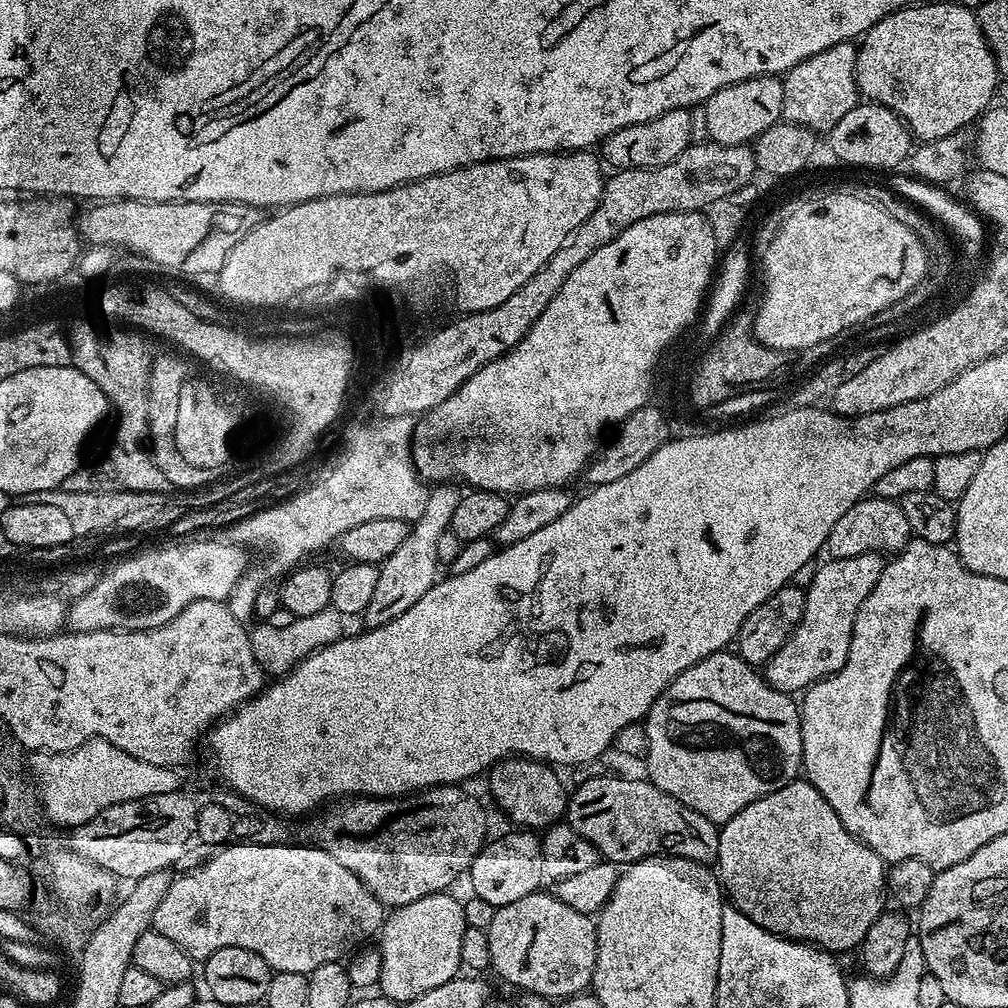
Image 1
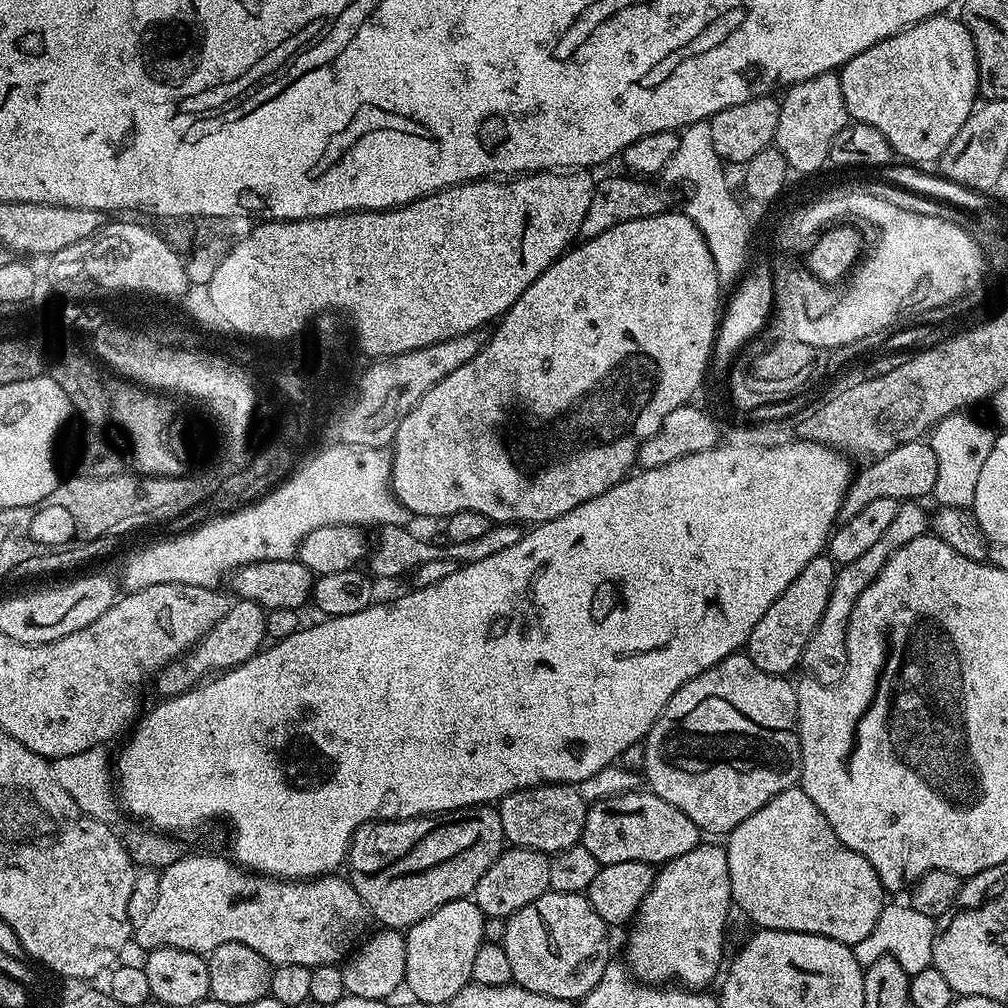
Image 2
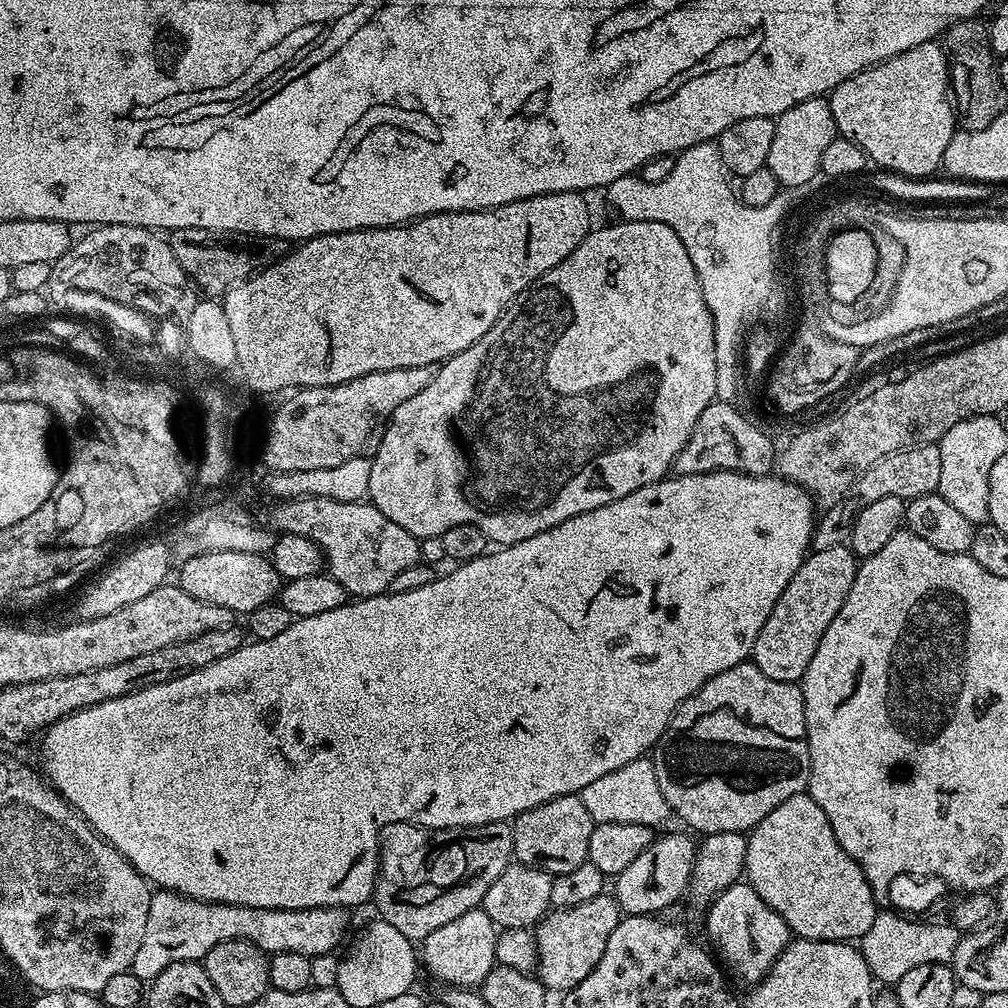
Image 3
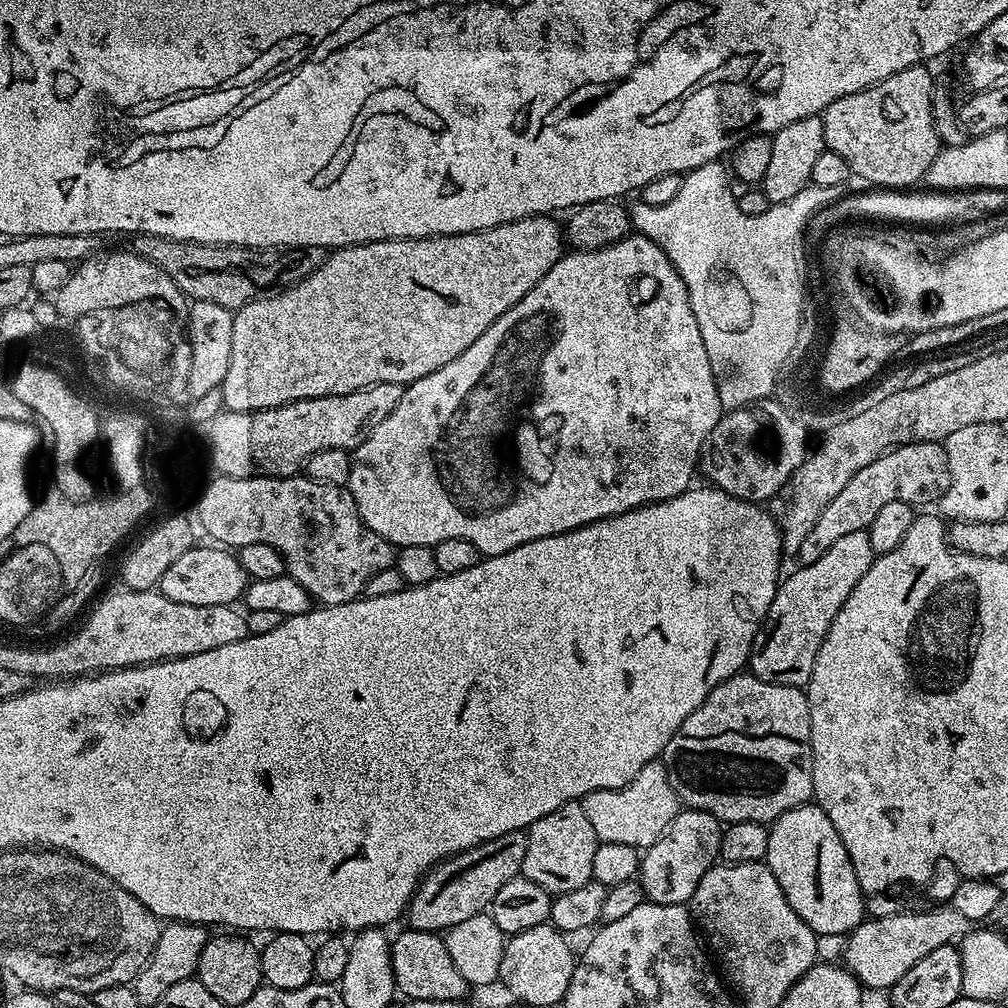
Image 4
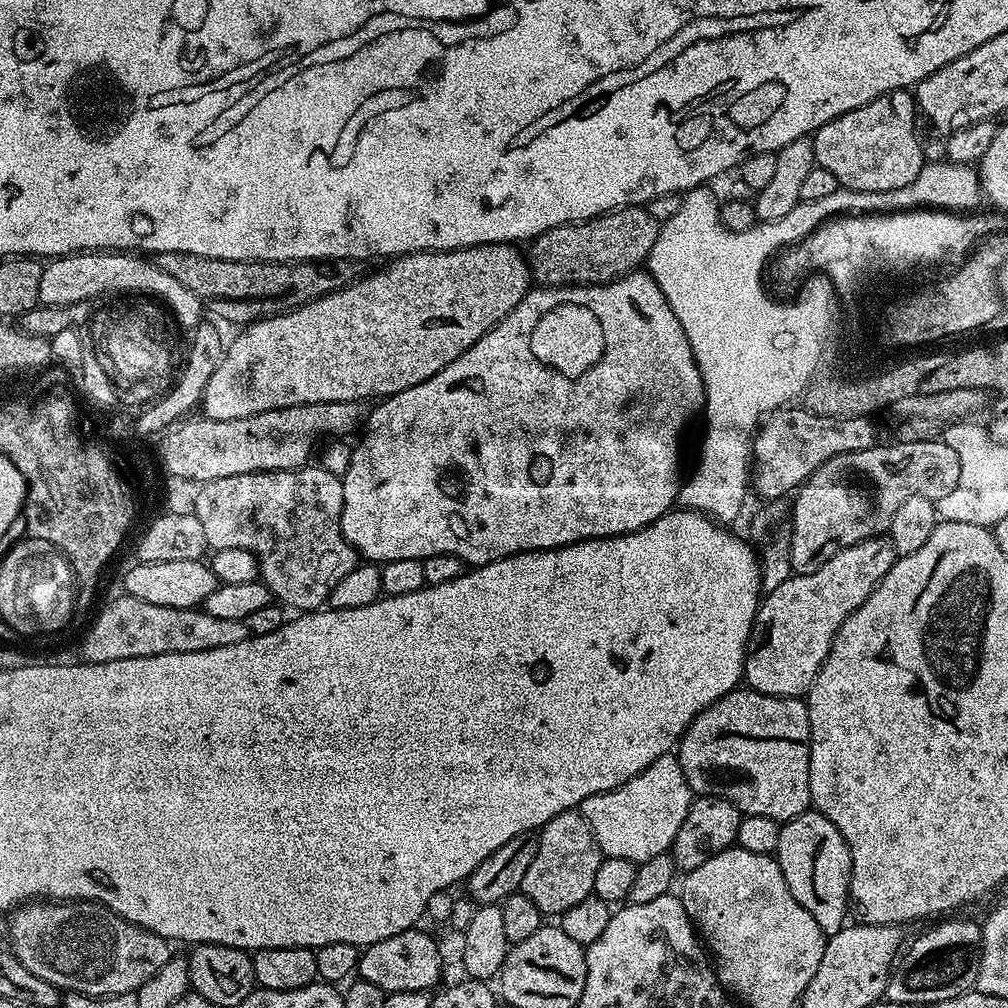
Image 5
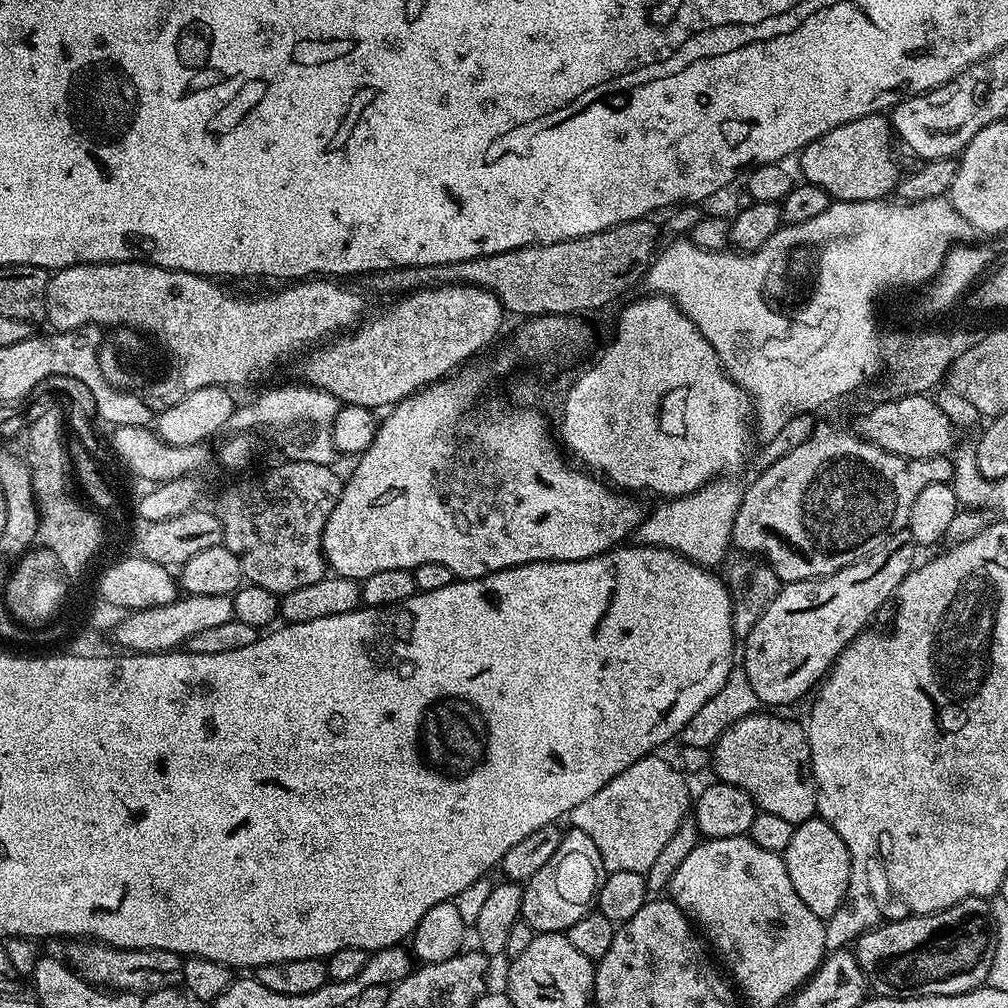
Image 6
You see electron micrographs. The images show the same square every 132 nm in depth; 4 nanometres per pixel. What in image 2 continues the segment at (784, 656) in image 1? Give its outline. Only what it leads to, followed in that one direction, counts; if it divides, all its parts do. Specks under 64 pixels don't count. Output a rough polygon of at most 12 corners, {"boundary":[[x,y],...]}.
{"boundary":[[923,503],[899,505],[886,534],[836,573],[826,614],[804,651],[811,679],[848,669],[854,602],[906,542],[929,535]]}

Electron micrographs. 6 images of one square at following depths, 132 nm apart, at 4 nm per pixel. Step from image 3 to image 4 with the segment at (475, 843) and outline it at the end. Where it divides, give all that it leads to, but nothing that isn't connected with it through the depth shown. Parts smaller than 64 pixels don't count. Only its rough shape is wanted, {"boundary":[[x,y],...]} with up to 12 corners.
{"boundary":[[528,833],[441,860],[407,923],[440,934],[481,915],[521,875]]}

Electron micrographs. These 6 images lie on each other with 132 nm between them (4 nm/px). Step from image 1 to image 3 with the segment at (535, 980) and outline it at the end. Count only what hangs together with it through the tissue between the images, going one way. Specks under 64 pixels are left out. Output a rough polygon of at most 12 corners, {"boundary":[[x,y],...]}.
{"boundary":[[605,894],[535,925],[538,979],[569,992],[622,919]]}

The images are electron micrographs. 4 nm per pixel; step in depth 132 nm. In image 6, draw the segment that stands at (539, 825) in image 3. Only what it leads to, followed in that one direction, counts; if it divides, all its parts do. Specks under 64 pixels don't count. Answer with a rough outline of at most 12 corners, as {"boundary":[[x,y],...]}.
{"boundary":[[569,827],[523,885],[520,919],[567,933],[593,911],[604,871]]}

